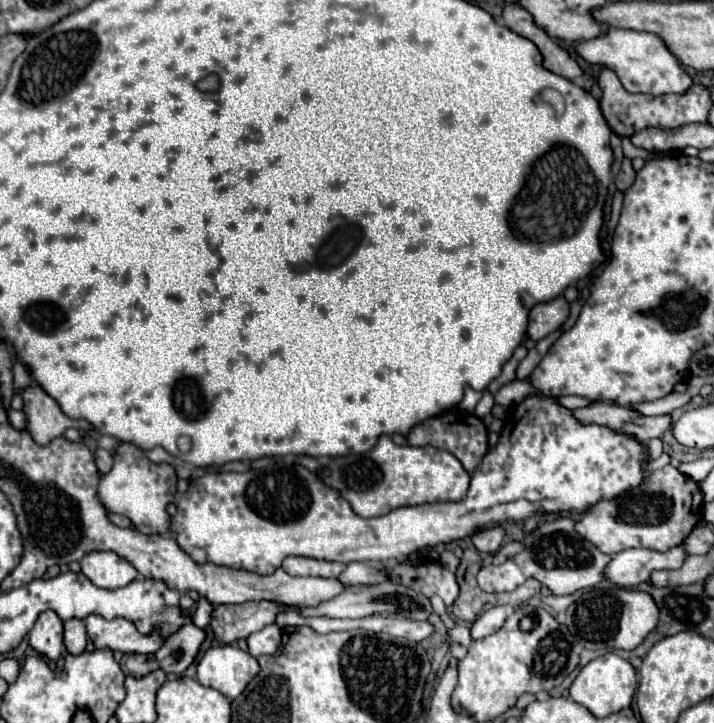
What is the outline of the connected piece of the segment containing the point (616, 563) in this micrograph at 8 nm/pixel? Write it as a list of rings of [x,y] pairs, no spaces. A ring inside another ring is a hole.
[[[683,545],[673,547],[665,553],[651,549],[625,549],[611,557],[605,567],[605,579],[619,587],[633,587],[649,579],[655,569],[679,569],[685,559]]]

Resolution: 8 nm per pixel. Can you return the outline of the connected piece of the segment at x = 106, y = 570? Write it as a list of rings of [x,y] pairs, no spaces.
[[[93,551],[81,561],[81,573],[103,589],[119,589],[137,579],[137,571],[113,551]]]

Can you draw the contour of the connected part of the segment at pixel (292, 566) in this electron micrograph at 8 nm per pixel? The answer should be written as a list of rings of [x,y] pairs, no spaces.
[[[287,557],[283,561],[283,569],[289,575],[303,575],[303,577],[337,577],[345,565],[343,563],[331,563],[331,561],[319,561],[309,557]]]

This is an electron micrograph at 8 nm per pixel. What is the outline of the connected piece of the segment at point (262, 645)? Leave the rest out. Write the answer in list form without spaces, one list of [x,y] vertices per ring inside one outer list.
[[[267,625],[265,629],[253,633],[247,639],[247,643],[249,643],[249,653],[253,657],[273,655],[281,645],[281,629],[277,625]]]

